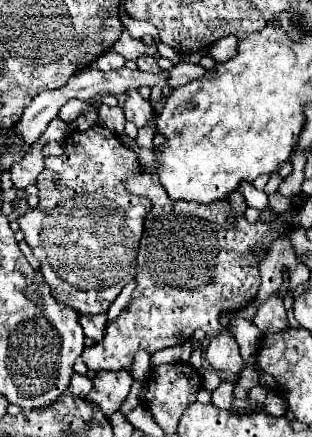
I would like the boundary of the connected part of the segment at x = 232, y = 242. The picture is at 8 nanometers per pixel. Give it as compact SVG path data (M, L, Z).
M136 172L128 182L124 182L126 190L130 194L142 194L152 202L152 208L146 216L144 224L144 236L138 250L138 274L136 274L136 290L132 292L132 300L122 308L116 320L108 320L108 326L104 330L104 338L96 342L90 348L84 348L84 364L90 370L130 370L132 358L138 350L146 352L158 352L162 348L186 344L194 330L202 328L208 336L216 336L220 332L218 316L222 312L238 312L244 308L252 296L258 294L260 286L260 272L258 264L260 260L254 256L254 246L264 244L270 246L278 236L284 236L290 232L288 218L284 220L282 214L276 216L276 226L268 224L248 224L244 218L236 222L236 228L226 224L224 216L230 212L228 202L214 202L214 204L190 204L190 202L172 202L168 200L166 190L160 186L158 178Z

